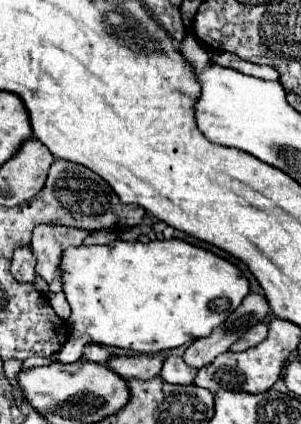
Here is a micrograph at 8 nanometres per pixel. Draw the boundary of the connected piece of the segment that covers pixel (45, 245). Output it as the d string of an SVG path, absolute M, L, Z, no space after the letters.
M41 224L33 230L31 248L37 258L37 274L43 276L47 282L55 278L55 272L59 270L61 250L67 246L81 246L83 240L89 236L89 232L79 228L67 228L67 226L49 226Z

